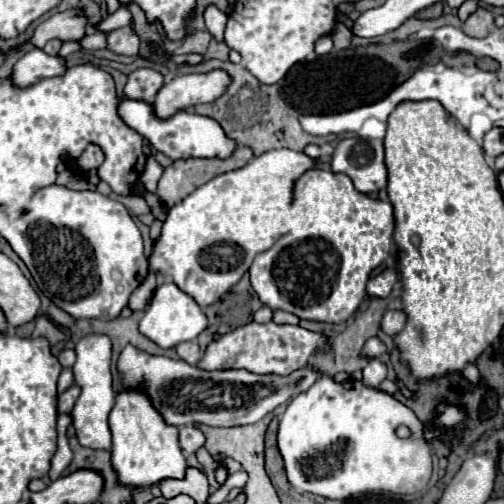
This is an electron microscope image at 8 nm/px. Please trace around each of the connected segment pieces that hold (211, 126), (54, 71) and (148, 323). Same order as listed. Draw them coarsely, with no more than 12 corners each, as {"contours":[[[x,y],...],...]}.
{"contours":[[[120,97],[122,121],[168,157],[226,159],[236,143],[210,117],[160,119]],[[28,51],[12,79],[18,87],[34,85],[66,71],[60,55]],[[174,283],[156,289],[140,333],[162,349],[206,329],[202,307]]]}

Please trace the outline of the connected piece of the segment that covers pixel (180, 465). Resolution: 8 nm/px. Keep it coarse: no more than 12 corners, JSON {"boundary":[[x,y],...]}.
{"boundary":[[122,391],[110,413],[120,485],[184,477],[178,429],[144,391]]}

